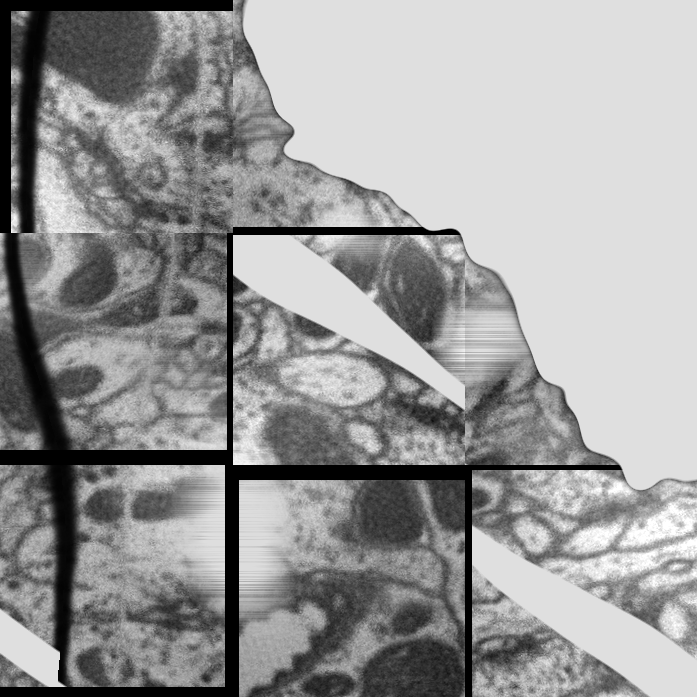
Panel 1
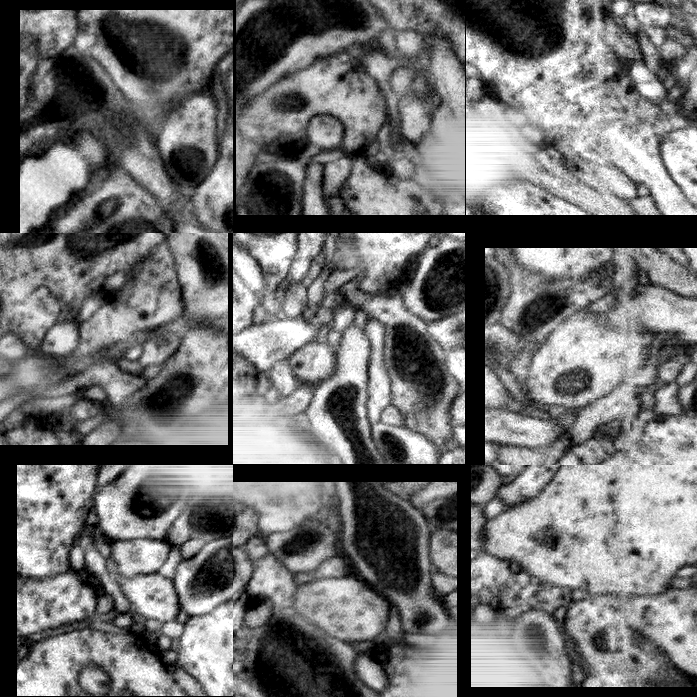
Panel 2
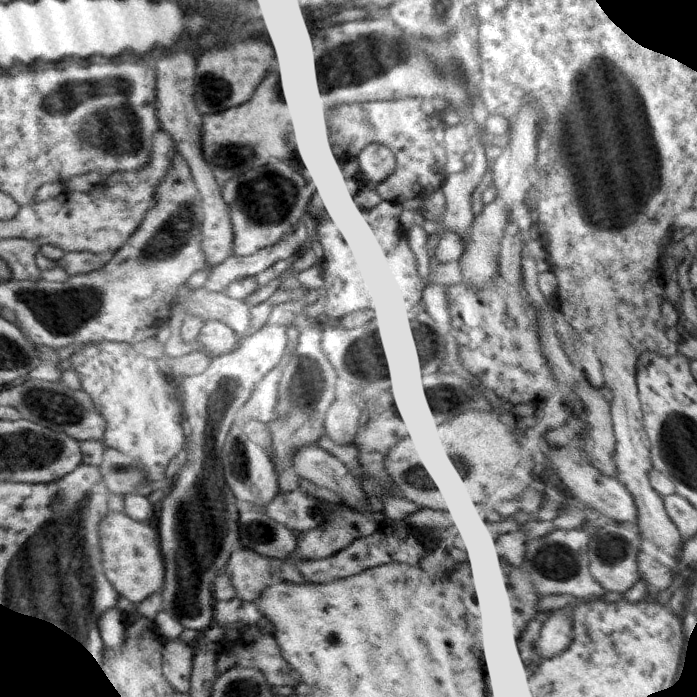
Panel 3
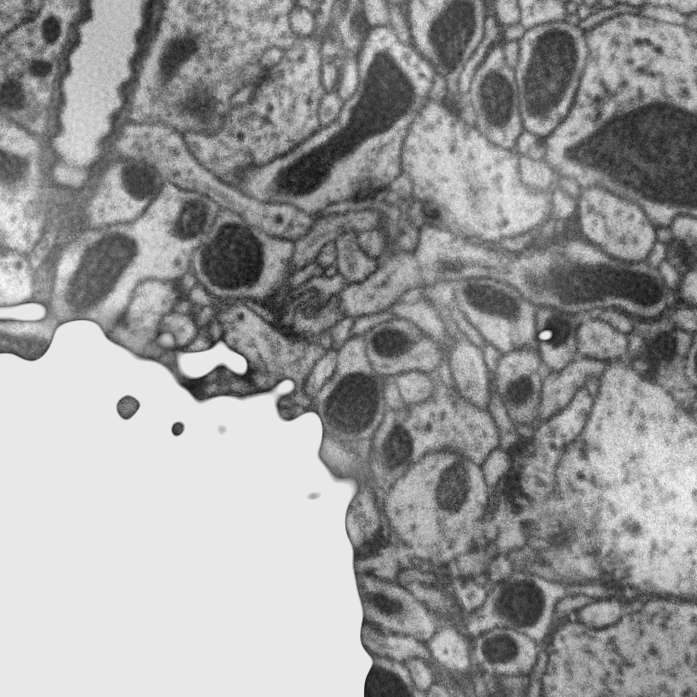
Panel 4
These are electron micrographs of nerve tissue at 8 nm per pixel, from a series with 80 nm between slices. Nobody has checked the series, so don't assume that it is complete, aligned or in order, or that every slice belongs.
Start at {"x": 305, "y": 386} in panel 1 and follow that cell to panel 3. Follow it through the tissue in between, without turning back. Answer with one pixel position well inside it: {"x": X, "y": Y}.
{"x": 133, "y": 562}

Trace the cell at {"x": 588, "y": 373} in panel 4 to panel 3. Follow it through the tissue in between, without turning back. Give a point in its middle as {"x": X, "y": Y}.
{"x": 346, "y": 524}

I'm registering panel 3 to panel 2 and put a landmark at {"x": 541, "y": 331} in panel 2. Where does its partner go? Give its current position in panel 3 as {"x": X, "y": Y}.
{"x": 443, "y": 413}

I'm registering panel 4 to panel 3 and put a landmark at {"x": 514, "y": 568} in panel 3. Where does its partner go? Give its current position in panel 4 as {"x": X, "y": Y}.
{"x": 538, "y": 568}

